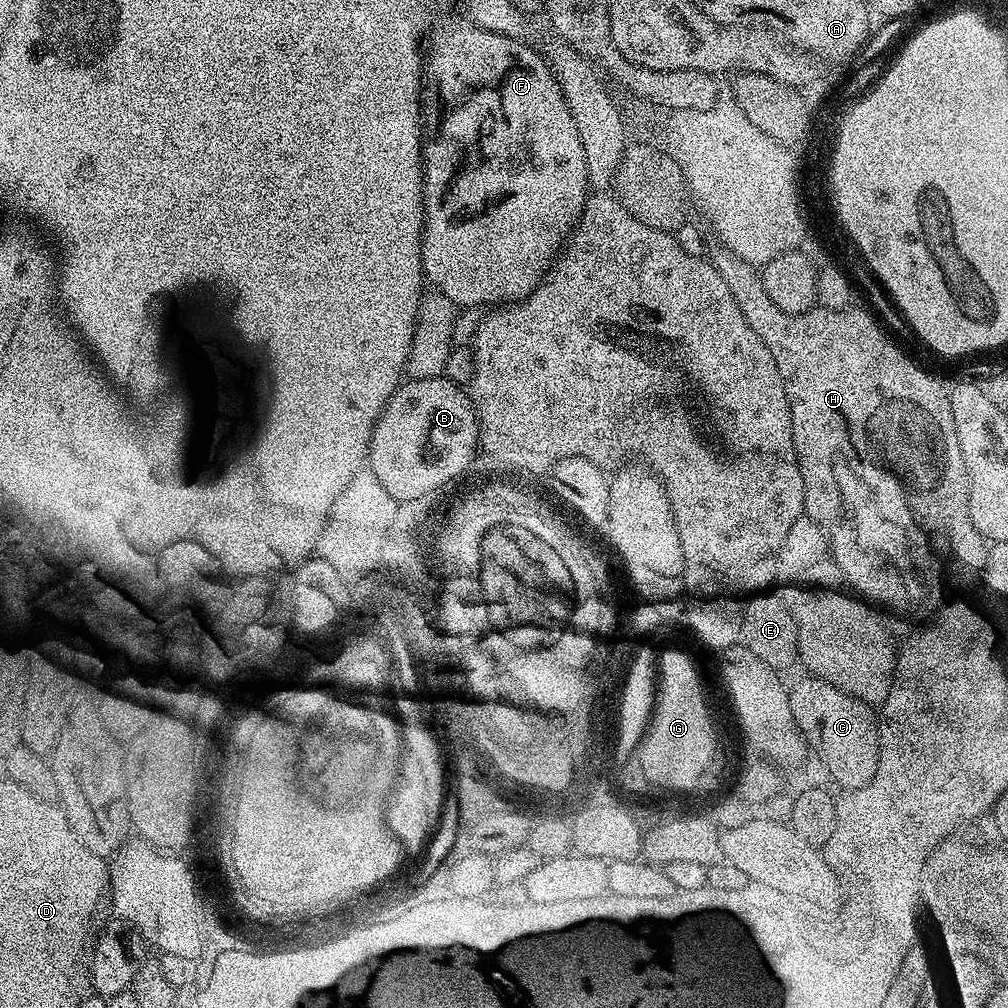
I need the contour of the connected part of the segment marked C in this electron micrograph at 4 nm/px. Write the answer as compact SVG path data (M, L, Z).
M805 675L805 680L800 680L796 685L791 685L788 701L790 702L790 714L794 714L794 722L804 736L807 747L816 751L818 759L824 763L826 771L832 775L834 783L840 790L849 788L861 788L874 778L874 770L878 770L878 758L880 757L880 729L878 716L875 711L864 701L843 692L838 686L834 686L828 680L822 680L819 676Z

